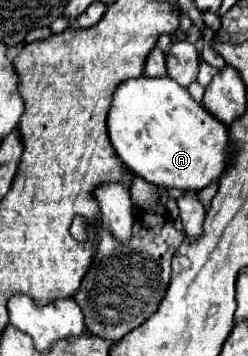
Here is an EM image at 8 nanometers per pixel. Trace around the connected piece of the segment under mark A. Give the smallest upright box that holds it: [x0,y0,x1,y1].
[108,76,228,190]

